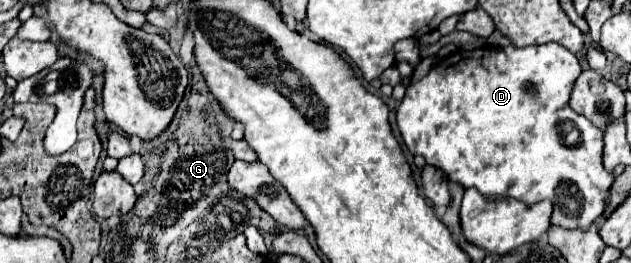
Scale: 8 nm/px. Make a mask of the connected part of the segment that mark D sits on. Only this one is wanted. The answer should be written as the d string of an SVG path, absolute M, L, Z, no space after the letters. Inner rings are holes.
M556 42L542 44L542 46L528 46L528 48L506 46L506 48L500 48L500 50L498 48L478 50L478 58L470 56L470 58L466 58L466 64L460 62L456 66L450 66L448 70L432 68L428 72L428 76L414 82L412 86L408 86L404 100L400 102L400 106L396 110L396 124L398 124L400 136L406 144L406 148L410 150L410 154L422 156L428 164L440 168L448 176L448 180L452 180L456 184L462 184L464 188L478 188L484 196L510 196L510 198L516 198L520 202L526 202L526 204L536 204L536 202L540 202L540 198L548 198L554 204L552 226L560 226L560 228L568 228L568 230L574 230L574 228L588 230L604 214L608 194L610 194L610 188L614 184L614 176L602 164L602 132L600 132L600 128L596 128L586 116L574 112L568 106L568 98L570 98L570 92L572 92L572 82L580 76L580 72L582 72L582 68L580 68L578 58L570 50L566 50L564 46L560 46ZM562 122L572 122L580 130L580 142L576 146L566 146L562 142L562 130L560 130Z

